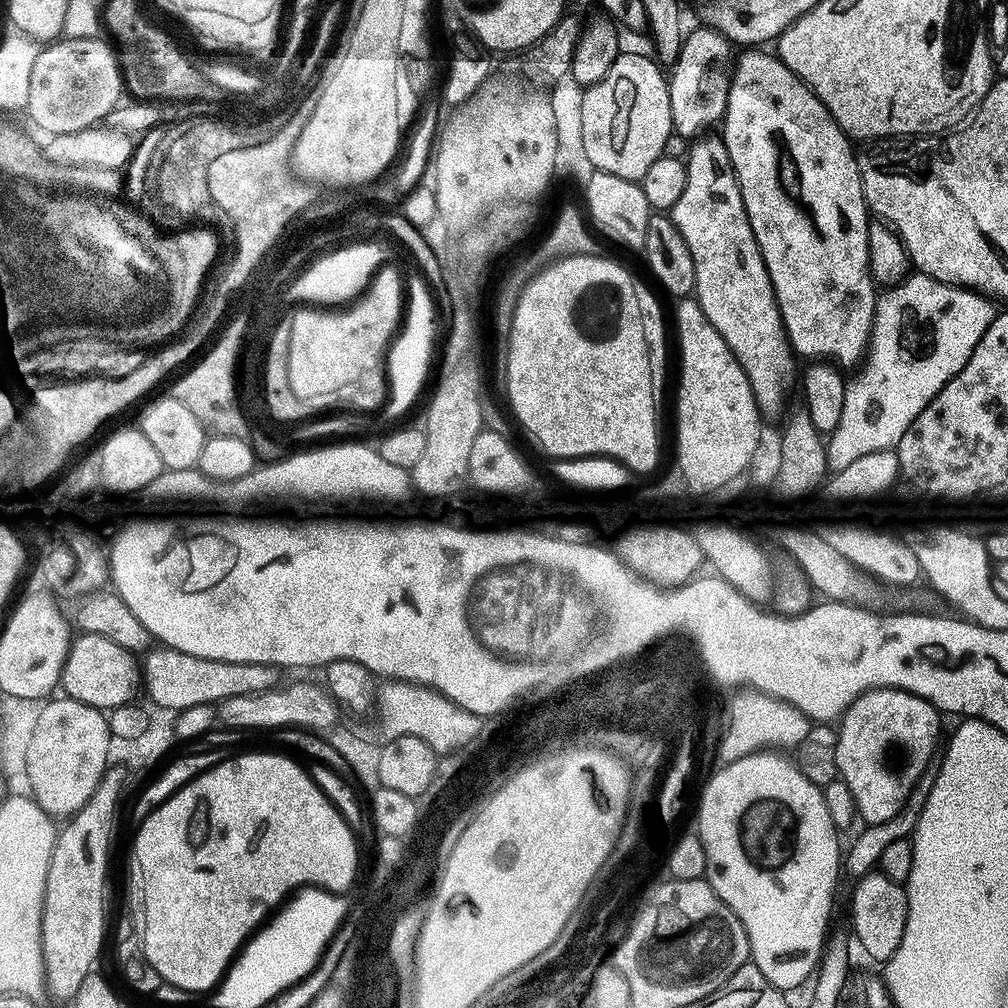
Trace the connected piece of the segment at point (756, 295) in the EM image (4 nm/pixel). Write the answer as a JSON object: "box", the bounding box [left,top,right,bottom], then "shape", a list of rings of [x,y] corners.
{"box":[670,134,798,417],"shape":[[[712,134],[701,135],[686,157],[686,190],[682,190],[682,198],[674,202],[670,215],[682,238],[686,238],[686,246],[690,246],[690,254],[694,258],[694,299],[702,306],[702,314],[710,318],[710,326],[714,326],[714,330],[722,334],[726,346],[730,346],[734,358],[742,366],[761,413],[765,417],[776,416],[780,411],[785,411],[784,403],[787,402],[788,391],[792,388],[792,375],[796,372],[798,360],[792,351],[792,345],[788,343],[788,335],[784,333],[784,323],[780,317],[774,286],[770,282],[766,262],[754,238],[754,230],[750,226],[750,218],[742,202],[730,154],[719,135],[708,135]]]}

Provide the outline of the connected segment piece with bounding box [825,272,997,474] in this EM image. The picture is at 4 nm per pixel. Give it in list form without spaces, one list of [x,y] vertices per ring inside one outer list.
[[[911,273],[895,287],[889,287],[876,302],[876,317],[872,320],[872,339],[868,351],[852,380],[846,382],[844,405],[839,426],[829,435],[825,448],[829,471],[842,474],[850,463],[866,454],[895,449],[914,418],[962,370],[973,348],[989,328],[997,314],[995,303],[973,289],[954,287],[938,282],[928,275]]]

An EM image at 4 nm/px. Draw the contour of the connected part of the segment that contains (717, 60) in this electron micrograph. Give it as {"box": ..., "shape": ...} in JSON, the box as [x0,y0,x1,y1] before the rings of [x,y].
{"box":[668,26,734,138],"shape":[[[697,26],[689,31],[684,38],[684,45],[678,54],[676,63],[671,65],[668,76],[670,90],[670,118],[672,127],[678,135],[696,138],[712,123],[719,121],[722,116],[722,100],[716,97],[716,76],[712,68],[731,69],[734,64],[734,44],[715,29]]]}

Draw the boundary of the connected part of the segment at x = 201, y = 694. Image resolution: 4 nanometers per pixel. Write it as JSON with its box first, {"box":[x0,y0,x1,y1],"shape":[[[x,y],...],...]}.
{"box":[142,646,277,712],"shape":[[[163,646],[153,647],[142,660],[142,688],[148,691],[147,699],[158,706],[173,707],[177,712],[190,706],[215,706],[226,698],[238,698],[238,694],[267,692],[277,687],[276,675],[277,669],[271,664],[218,662]]]}

